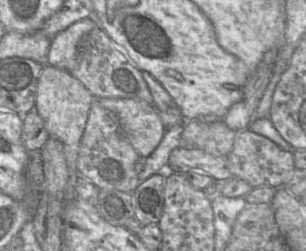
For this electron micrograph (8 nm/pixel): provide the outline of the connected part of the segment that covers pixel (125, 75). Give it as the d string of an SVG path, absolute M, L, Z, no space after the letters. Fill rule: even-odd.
M100 25L85 37L74 61L74 67L67 71L76 77L95 98L142 100L155 107L142 71Z

